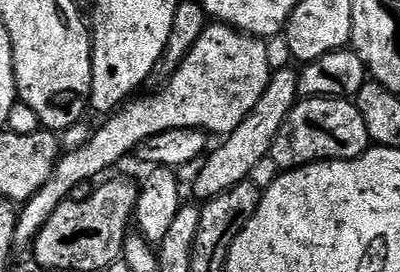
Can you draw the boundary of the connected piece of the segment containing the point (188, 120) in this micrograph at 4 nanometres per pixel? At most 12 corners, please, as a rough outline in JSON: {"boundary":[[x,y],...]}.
{"boundary":[[209,24],[176,74],[125,101],[23,202],[31,246],[78,183],[150,135],[233,133],[273,72],[266,40]]}

